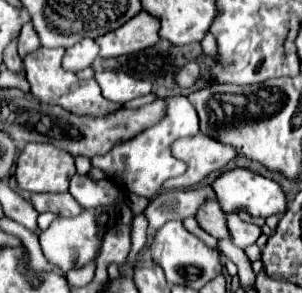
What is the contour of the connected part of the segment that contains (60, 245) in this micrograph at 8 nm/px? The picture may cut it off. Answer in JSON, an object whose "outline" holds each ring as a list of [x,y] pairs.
{"outline":[[[86,210],[84,214],[80,214],[76,218],[56,218],[50,224],[50,228],[40,234],[40,246],[42,246],[42,252],[48,258],[48,262],[60,266],[64,272],[72,270],[72,268],[80,268],[84,262],[88,262],[88,258],[92,258],[92,254],[96,254],[94,212]]]}

